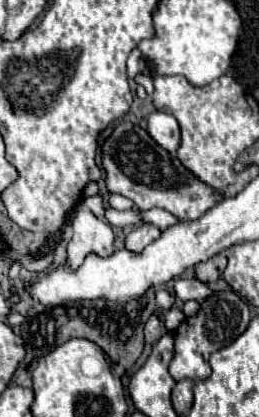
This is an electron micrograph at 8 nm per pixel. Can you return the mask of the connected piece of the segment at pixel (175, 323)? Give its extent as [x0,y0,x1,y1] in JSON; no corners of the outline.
[163,307,185,331]

